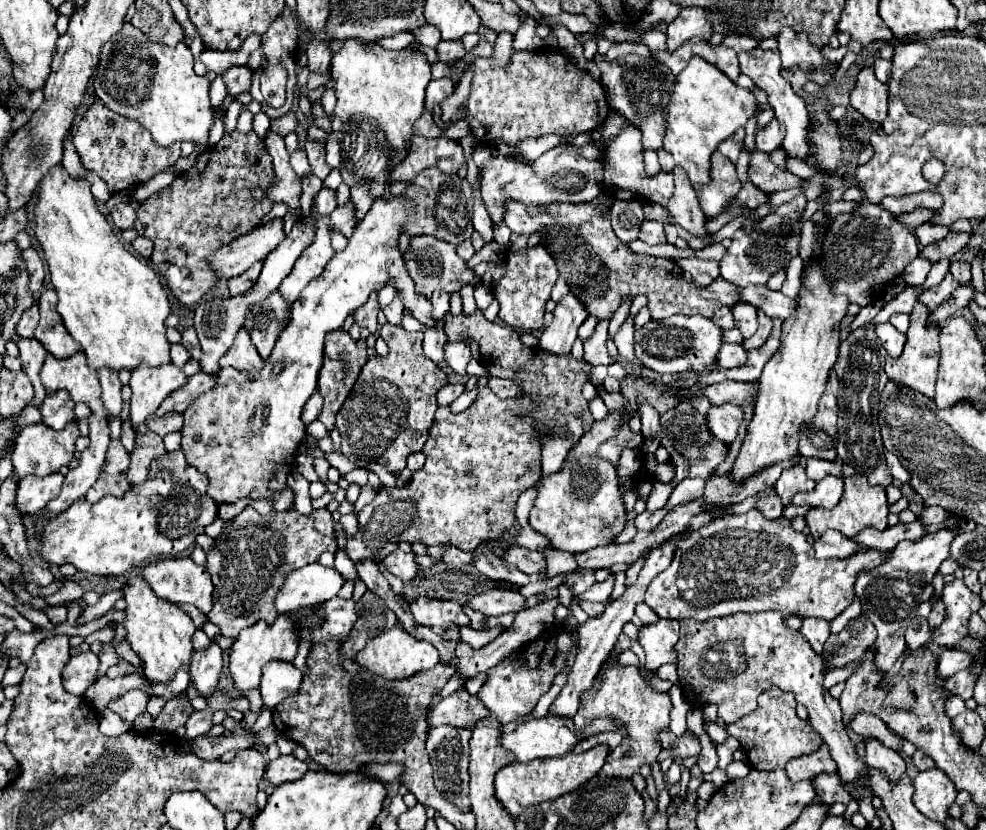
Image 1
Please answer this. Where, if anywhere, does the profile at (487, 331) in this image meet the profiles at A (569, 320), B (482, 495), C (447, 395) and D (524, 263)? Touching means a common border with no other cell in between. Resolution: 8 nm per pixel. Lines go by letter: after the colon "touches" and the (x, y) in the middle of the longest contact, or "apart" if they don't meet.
A: touches (552, 352)
B: touches (532, 401)
C: apart
D: touches (510, 327)

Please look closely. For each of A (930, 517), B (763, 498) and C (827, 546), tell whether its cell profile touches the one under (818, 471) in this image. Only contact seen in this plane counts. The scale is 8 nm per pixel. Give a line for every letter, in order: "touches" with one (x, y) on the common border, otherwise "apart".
A: apart
B: apart
C: apart

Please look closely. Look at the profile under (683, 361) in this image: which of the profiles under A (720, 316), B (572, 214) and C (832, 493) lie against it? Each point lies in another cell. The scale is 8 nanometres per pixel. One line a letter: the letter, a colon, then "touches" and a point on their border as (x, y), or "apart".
A: touches (715, 323)
B: touches (682, 314)
C: apart

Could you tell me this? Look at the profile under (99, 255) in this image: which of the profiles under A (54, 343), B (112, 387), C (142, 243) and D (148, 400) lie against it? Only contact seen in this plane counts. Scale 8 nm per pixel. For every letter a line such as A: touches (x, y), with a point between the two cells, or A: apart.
A: touches (63, 323)
B: touches (108, 368)
C: touches (137, 255)
D: touches (150, 365)

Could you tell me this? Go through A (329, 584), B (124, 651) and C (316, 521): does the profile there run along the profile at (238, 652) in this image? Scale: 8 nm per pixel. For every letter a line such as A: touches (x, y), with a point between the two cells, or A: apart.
A: touches (287, 611)
B: apart
C: touches (245, 627)

